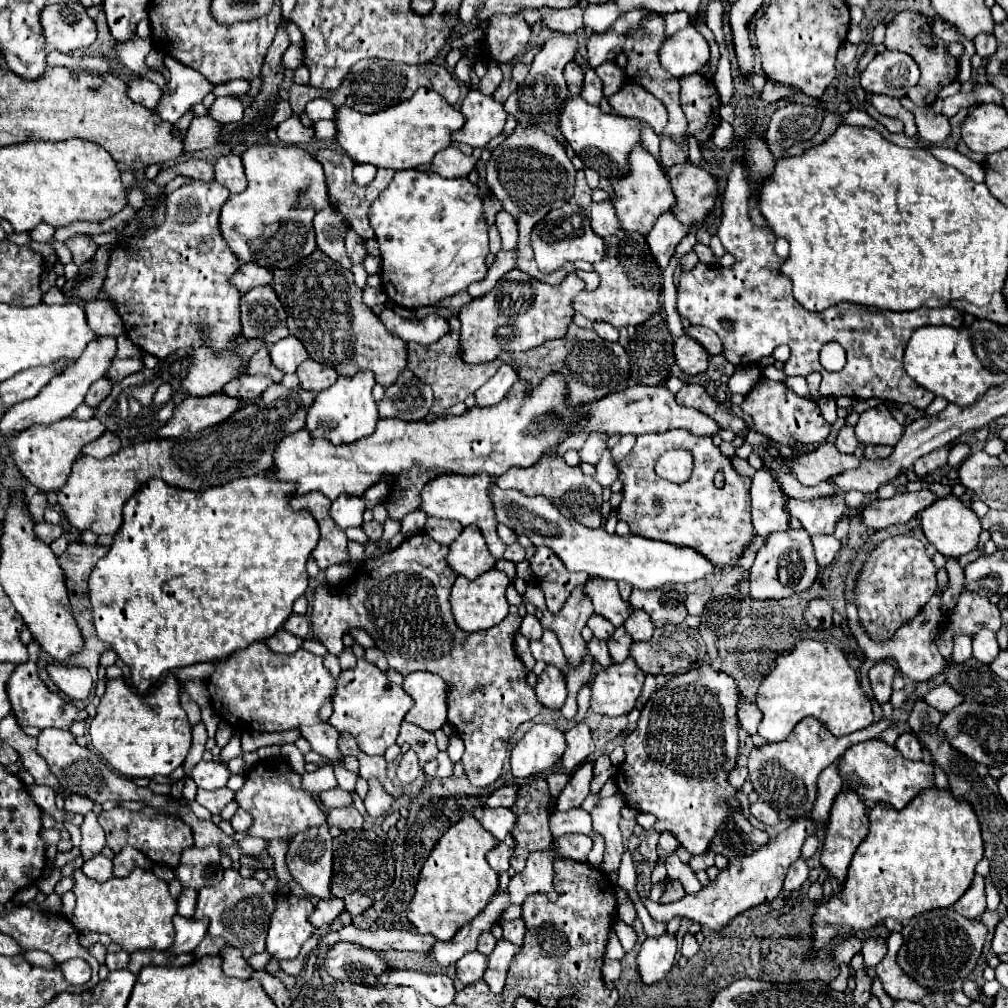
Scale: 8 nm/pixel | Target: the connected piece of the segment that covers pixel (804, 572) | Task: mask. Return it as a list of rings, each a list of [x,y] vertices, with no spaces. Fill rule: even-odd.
[[[800,529],[796,539],[792,539],[788,533],[772,533],[772,535],[768,535],[766,543],[758,549],[754,565],[750,569],[750,597],[752,599],[782,599],[792,593],[800,593],[800,591],[806,591],[814,583],[816,575],[818,575],[818,563],[814,557],[812,539],[806,529]]]

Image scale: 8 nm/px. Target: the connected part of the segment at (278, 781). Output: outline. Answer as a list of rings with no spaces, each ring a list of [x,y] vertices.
[[[280,757],[260,761],[256,767],[252,767],[246,775],[246,783],[240,791],[236,791],[234,801],[238,807],[249,812],[253,819],[250,829],[246,835],[250,837],[260,837],[266,843],[266,849],[256,855],[256,859],[266,867],[274,869],[274,859],[268,853],[270,841],[290,841],[294,835],[310,829],[310,827],[320,827],[326,823],[326,813],[316,805],[316,801],[302,791],[300,785],[300,775],[294,773],[294,769]]]

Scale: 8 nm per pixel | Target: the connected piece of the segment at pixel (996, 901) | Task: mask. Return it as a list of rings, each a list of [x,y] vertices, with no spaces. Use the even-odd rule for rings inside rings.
[[[990,875],[986,877],[986,897],[988,897],[988,909],[990,911],[994,911],[998,905],[1000,905],[1000,895],[998,895],[998,889],[996,887],[992,887],[994,883],[992,883],[992,879],[990,879]]]

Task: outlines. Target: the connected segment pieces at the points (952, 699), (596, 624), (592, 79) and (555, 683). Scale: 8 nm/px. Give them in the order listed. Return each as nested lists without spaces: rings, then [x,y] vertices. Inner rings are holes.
[[[940,685],[940,687],[936,687],[934,691],[926,693],[924,699],[926,699],[932,707],[936,707],[938,711],[942,711],[942,713],[952,711],[954,707],[958,707],[958,705],[964,701],[964,697],[960,697],[958,691],[952,691],[950,685]]]
[[[592,615],[590,619],[588,619],[588,627],[592,629],[592,633],[594,633],[594,637],[598,637],[598,639],[608,639],[610,635],[612,635],[612,631],[614,631],[614,625],[612,623],[608,623],[606,619],[602,619],[600,615]]]
[[[586,67],[584,69],[584,73],[586,73],[586,77],[584,77],[584,89],[582,89],[582,93],[580,93],[580,97],[586,101],[586,103],[590,103],[590,105],[600,105],[600,101],[602,101],[602,81],[600,81],[600,77],[594,73],[594,69],[590,69],[590,67]]]
[[[546,665],[542,675],[538,675],[538,685],[534,687],[540,703],[550,709],[560,709],[566,701],[566,679],[564,673],[554,667]]]

